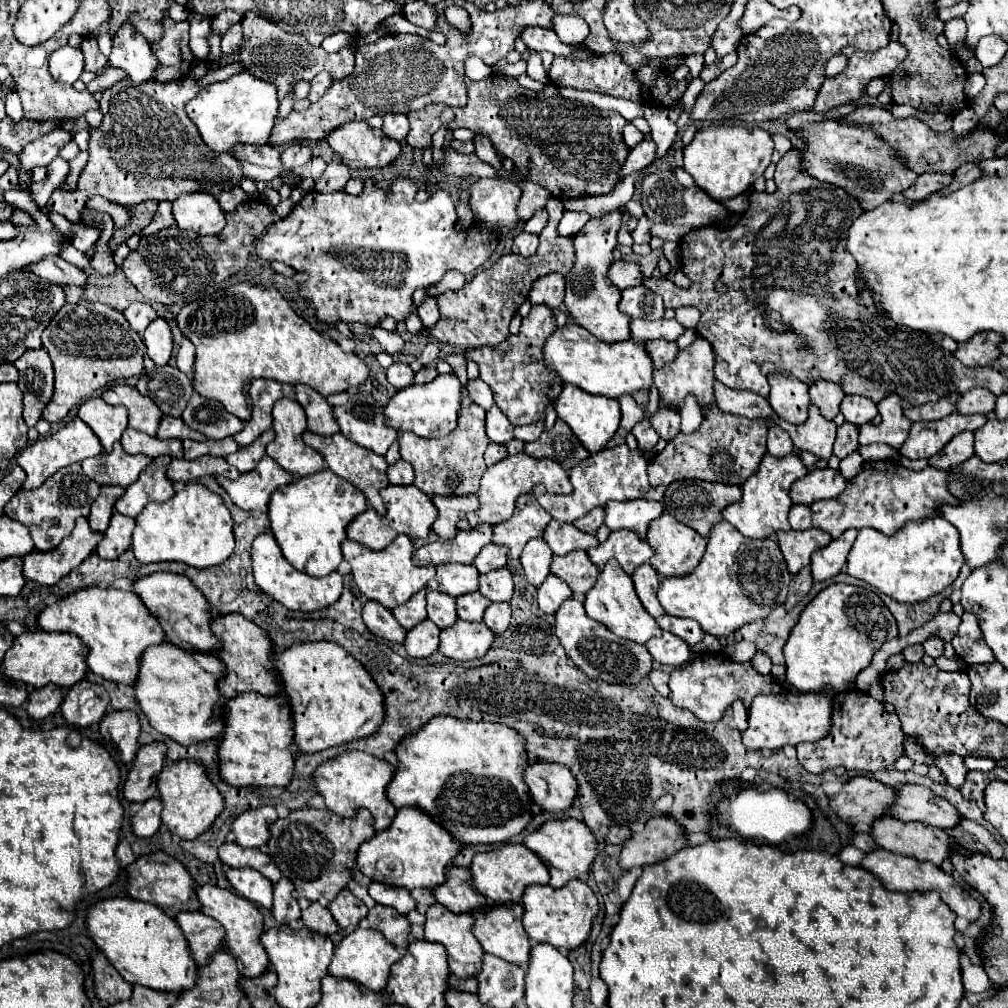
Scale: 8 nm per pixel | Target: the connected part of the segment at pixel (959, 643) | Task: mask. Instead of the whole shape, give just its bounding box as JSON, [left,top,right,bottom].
[952,612,994,664]

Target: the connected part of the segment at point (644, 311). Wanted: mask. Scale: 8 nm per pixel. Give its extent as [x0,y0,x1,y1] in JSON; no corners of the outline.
[620,286,664,320]

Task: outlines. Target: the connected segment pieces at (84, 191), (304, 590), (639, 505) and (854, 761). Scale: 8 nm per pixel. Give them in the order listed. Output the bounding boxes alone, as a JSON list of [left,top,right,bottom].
[[48,78,244,224],[252,532,342,612],[606,500,664,540],[798,690,904,774]]

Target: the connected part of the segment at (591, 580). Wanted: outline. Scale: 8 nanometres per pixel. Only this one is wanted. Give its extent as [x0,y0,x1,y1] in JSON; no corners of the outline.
[550,550,600,596]

